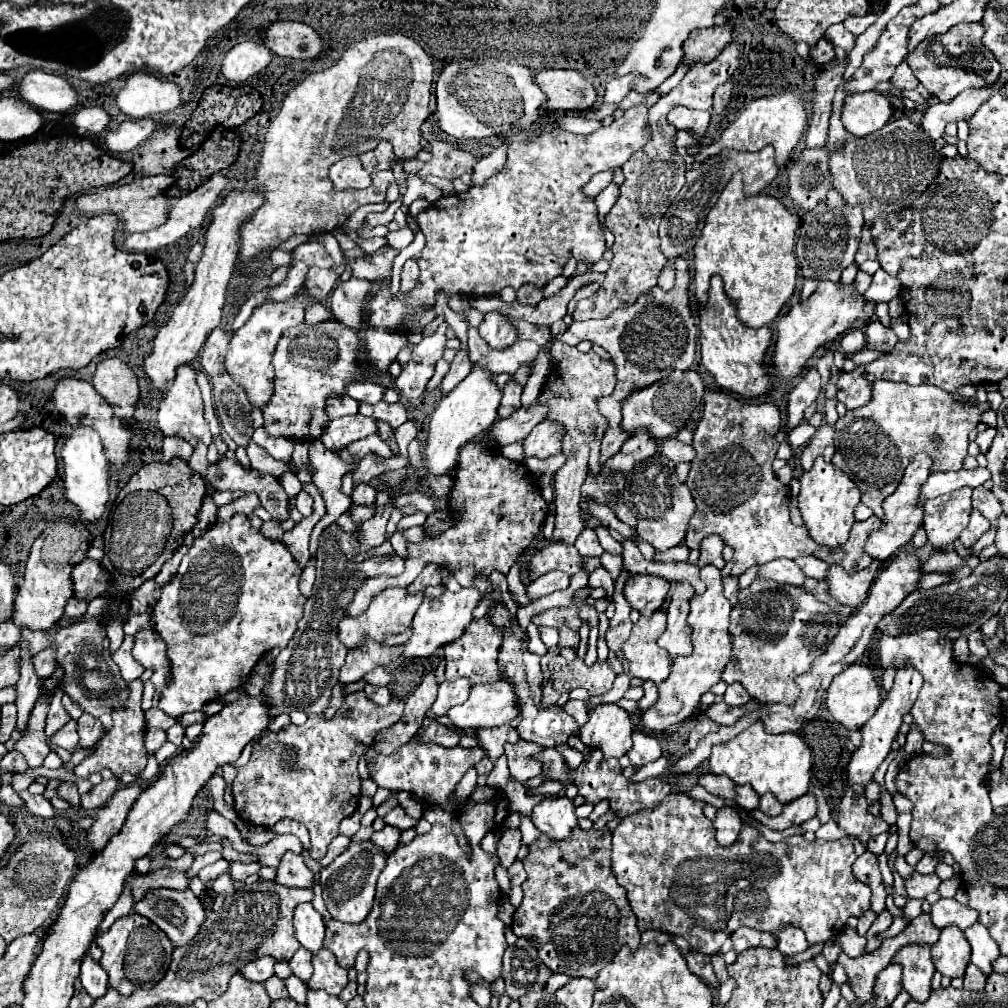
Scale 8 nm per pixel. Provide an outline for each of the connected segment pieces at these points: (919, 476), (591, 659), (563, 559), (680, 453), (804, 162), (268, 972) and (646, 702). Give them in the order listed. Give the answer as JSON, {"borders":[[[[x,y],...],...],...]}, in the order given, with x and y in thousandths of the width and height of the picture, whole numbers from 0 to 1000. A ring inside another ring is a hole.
{"borders":[[[[909,450],[907,456],[903,458],[903,462],[899,464],[899,470],[897,470],[895,478],[891,480],[889,488],[875,498],[875,506],[877,506],[875,524],[871,528],[863,528],[859,542],[857,542],[857,548],[861,552],[865,552],[867,556],[879,558],[885,550],[889,550],[895,542],[899,542],[905,536],[907,528],[913,524],[917,508],[915,508],[915,504],[909,504],[909,488],[913,486],[913,480],[917,480],[917,476],[923,472],[923,460],[925,460],[923,454],[917,454],[917,450]]],[[[592,622],[586,623],[583,633],[583,643],[579,653],[579,657],[582,661],[588,660],[592,656],[592,635],[594,631],[594,625]]],[[[546,540],[544,544],[534,546],[526,552],[526,558],[524,558],[526,577],[548,565],[571,569],[573,565],[577,565],[577,552],[569,542],[562,542],[562,540]]],[[[663,435],[663,437],[659,437],[657,442],[655,442],[655,448],[657,448],[659,452],[663,452],[669,460],[685,458],[685,456],[690,452],[688,442],[681,442],[681,440],[677,440],[675,437],[671,437],[671,435]]],[[[821,147],[798,149],[794,159],[782,169],[784,196],[796,208],[806,208],[813,198],[819,196],[819,190],[825,187],[821,155]]],[[[266,948],[250,952],[238,962],[238,966],[248,974],[264,974],[268,968],[272,968],[272,952],[266,952]]],[[[639,677],[639,690],[633,694],[633,702],[635,704],[643,704],[649,696],[651,696],[651,690],[653,690],[653,687],[651,687],[651,679],[649,677]]]]}

